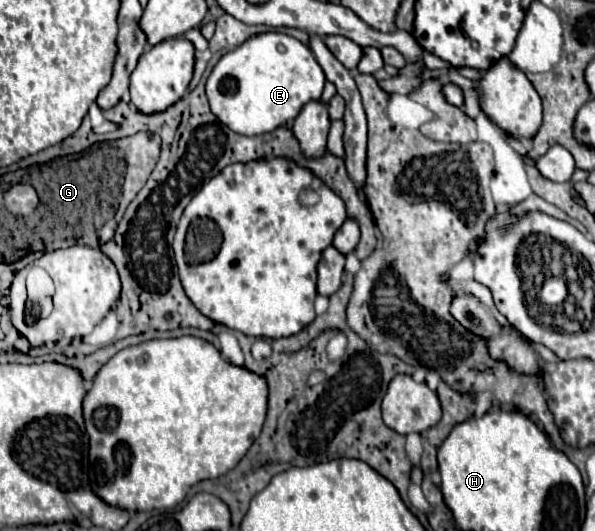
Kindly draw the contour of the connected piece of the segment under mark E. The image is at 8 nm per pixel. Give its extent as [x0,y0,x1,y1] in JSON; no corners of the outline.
[206,32,324,136]

